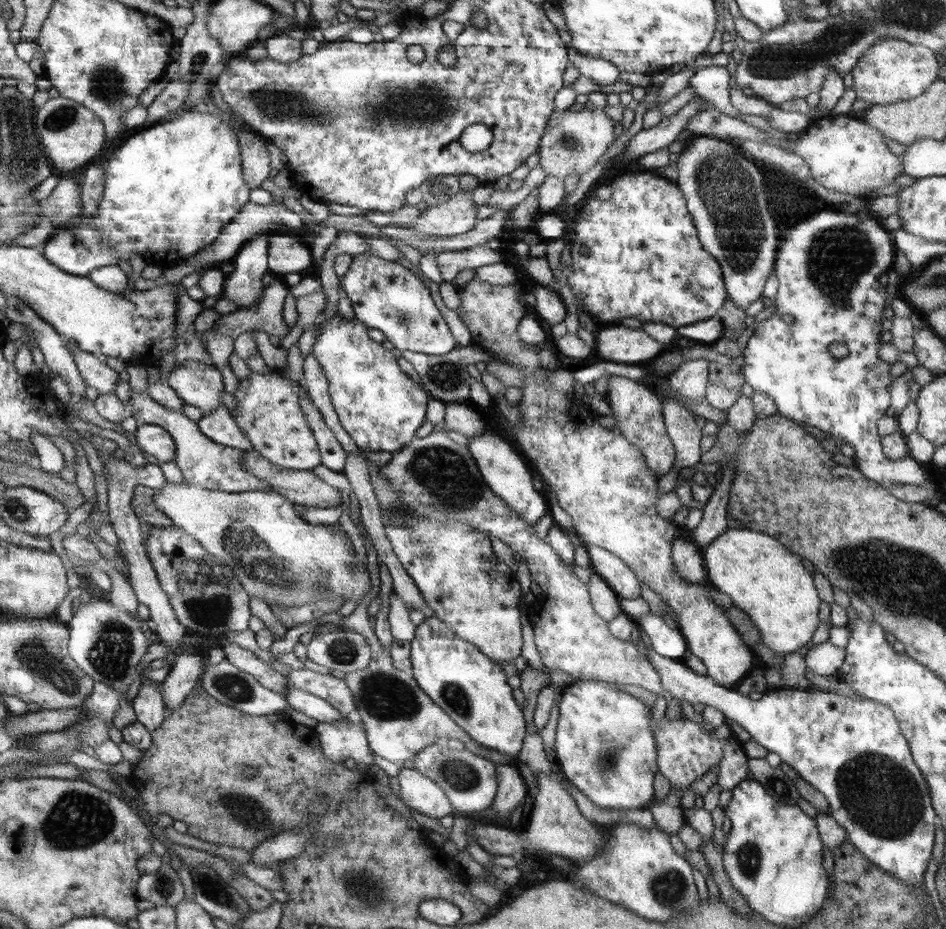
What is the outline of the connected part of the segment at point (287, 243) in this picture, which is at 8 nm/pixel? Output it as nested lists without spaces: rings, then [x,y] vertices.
[[[269,235],[268,268],[270,273],[285,276],[289,272],[313,274],[316,264],[311,248],[290,235]]]

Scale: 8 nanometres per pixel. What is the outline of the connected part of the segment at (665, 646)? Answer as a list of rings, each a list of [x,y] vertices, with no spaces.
[[[648,612],[635,621],[636,626],[649,636],[653,650],[660,656],[683,660],[688,654],[688,645],[680,629],[668,626],[663,617]]]

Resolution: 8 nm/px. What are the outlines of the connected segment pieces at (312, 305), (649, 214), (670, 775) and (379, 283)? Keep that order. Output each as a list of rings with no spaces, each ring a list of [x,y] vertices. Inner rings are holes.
[[[317,290],[314,294],[296,298],[297,322],[292,328],[289,328],[289,333],[279,340],[279,344],[283,346],[284,350],[287,350],[293,344],[297,344],[299,336],[318,322],[326,303],[327,298],[323,290]]]
[[[619,174],[609,185],[612,186],[614,192],[608,201],[600,201],[596,197],[596,193],[592,191],[576,208],[580,217],[573,219],[574,223],[571,226],[574,229],[574,240],[568,243],[572,253],[572,271],[570,269],[564,269],[564,265],[559,263],[560,270],[566,275],[573,294],[580,298],[584,310],[586,310],[597,324],[618,324],[622,318],[632,317],[637,318],[642,323],[648,321],[660,322],[672,326],[675,329],[717,316],[716,311],[724,306],[727,300],[722,269],[719,262],[716,261],[716,258],[710,252],[704,250],[703,243],[699,239],[698,230],[694,228],[694,222],[692,222],[693,217],[686,206],[687,201],[683,196],[681,188],[677,184],[672,184],[672,182],[664,180],[664,178],[658,178],[658,174],[656,176],[654,174]],[[581,248],[588,249],[590,255],[584,256],[579,253],[579,249]]]
[[[664,715],[660,725],[654,729],[656,744],[658,744],[658,768],[660,772],[670,781],[672,787],[687,790],[689,786],[699,778],[702,778],[710,768],[719,764],[723,756],[724,745],[734,739],[712,739],[710,734],[714,733],[710,722],[704,719],[704,728],[696,725],[696,722],[689,720],[682,715],[676,721],[670,721]]]
[[[360,254],[352,257],[349,270],[339,278],[339,283],[352,304],[355,318],[370,328],[383,332],[385,340],[392,342],[395,350],[411,350],[420,354],[440,356],[458,348],[432,300],[430,290],[410,269],[400,263]]]

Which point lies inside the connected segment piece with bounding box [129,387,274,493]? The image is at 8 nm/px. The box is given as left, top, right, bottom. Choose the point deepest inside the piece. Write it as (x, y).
(204, 463)

